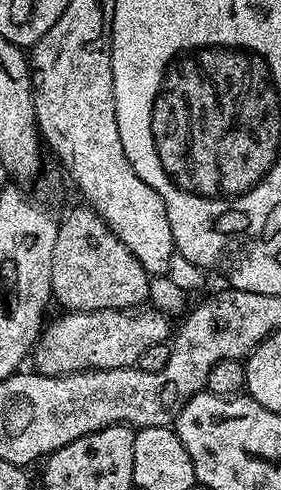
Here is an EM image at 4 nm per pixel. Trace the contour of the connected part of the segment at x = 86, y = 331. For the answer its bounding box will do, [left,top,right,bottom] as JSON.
[32,308,172,376]

